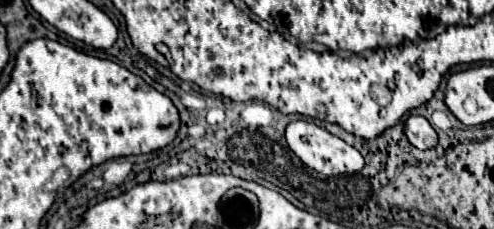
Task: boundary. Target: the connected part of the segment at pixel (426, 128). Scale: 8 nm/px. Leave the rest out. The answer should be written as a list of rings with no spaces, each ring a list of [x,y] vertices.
[[[409,115],[409,119],[403,125],[403,133],[409,139],[409,143],[417,149],[431,149],[437,145],[437,133],[421,115]]]

